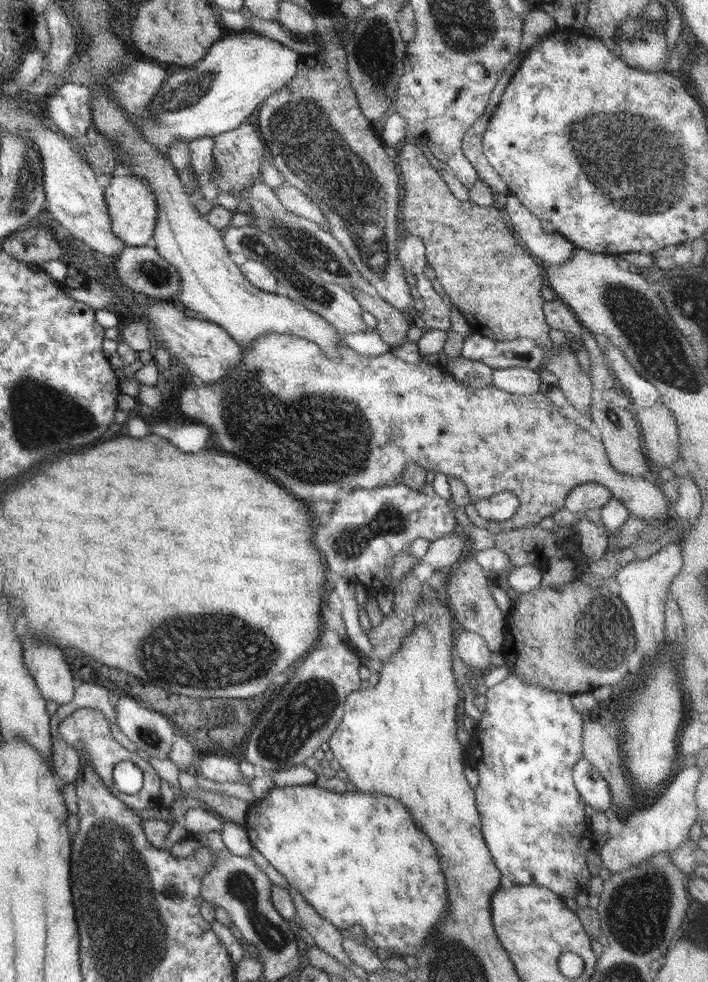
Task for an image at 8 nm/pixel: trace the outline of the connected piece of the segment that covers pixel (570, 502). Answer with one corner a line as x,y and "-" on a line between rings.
592,482
580,484
573,488
566,498
565,507
576,514
598,510
612,500
612,493
606,487

